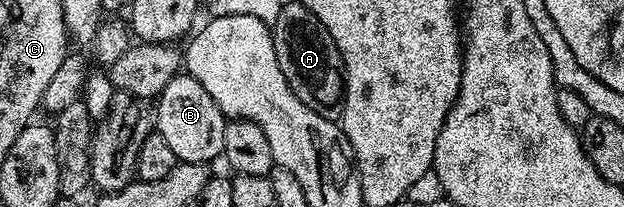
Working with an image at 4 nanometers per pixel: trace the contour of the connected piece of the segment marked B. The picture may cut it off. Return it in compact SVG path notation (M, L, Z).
M186 74L173 77L169 86L165 86L165 90L157 98L155 106L154 127L161 134L161 138L165 138L169 150L173 150L176 161L184 164L210 165L211 160L218 161L222 157L228 117L223 115L217 102L209 98L205 86L201 86L197 78Z

